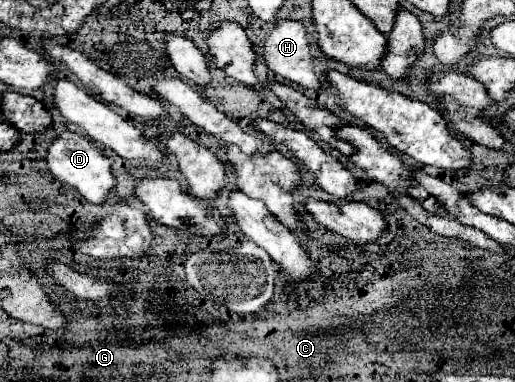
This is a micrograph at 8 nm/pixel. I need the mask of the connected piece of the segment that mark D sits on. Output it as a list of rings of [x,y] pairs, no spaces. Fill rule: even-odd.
[[[64,132],[52,142],[52,146],[48,150],[46,166],[52,176],[74,186],[92,204],[104,204],[108,194],[116,186],[116,178],[112,174],[112,166],[110,166],[108,158],[104,156],[104,150],[100,146],[96,146],[88,136],[82,136],[76,132]]]

